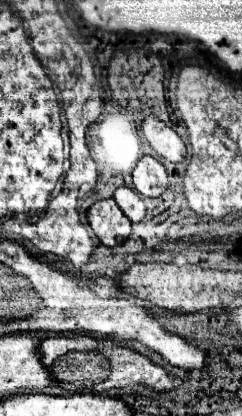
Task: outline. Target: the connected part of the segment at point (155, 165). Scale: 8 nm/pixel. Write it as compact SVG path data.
M144 156L134 168L134 186L142 196L160 196L168 188L168 172L152 156Z

